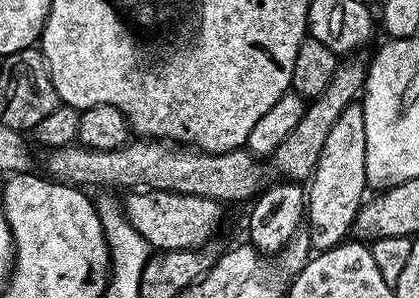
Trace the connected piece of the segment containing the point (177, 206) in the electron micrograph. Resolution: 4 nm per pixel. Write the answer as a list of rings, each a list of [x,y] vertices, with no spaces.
[[[139,189],[128,195],[131,196],[122,200],[127,220],[156,252],[198,251],[208,246],[225,211],[224,206],[213,198],[182,195],[172,191]]]

